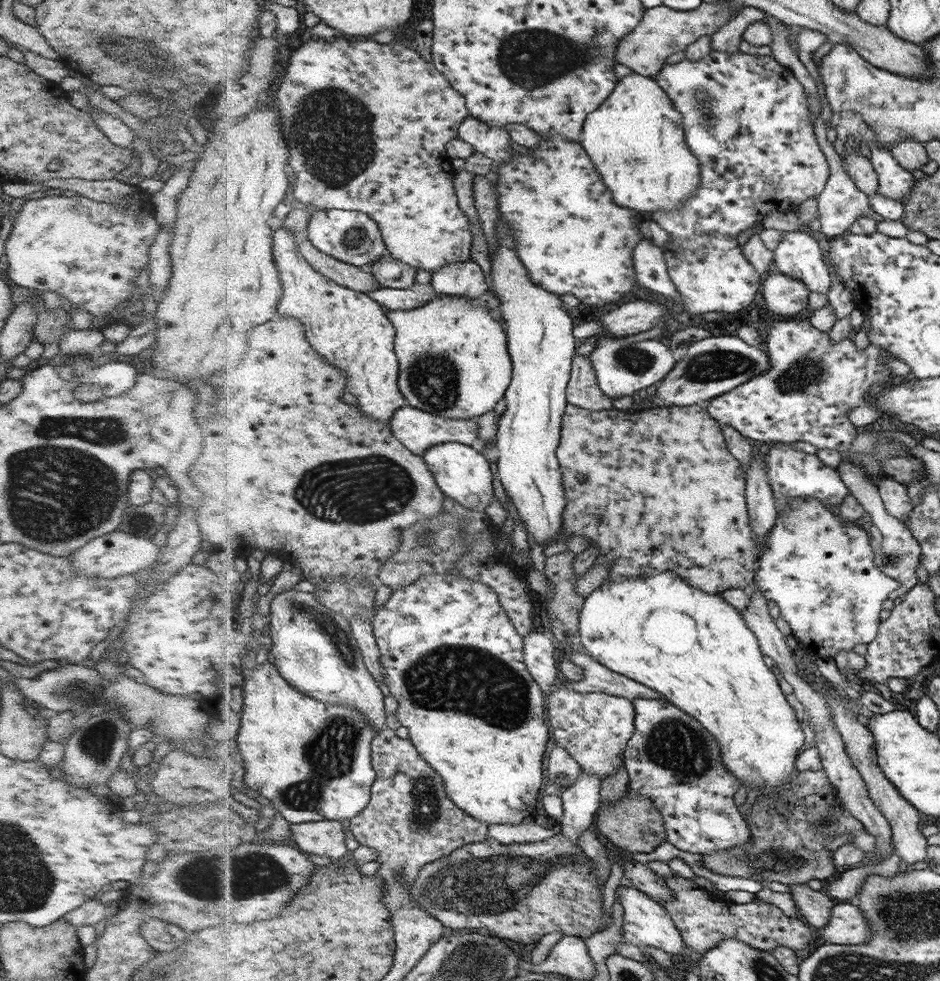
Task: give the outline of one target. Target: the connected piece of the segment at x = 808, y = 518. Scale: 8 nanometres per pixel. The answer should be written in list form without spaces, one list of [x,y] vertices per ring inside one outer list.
[[[796,497],[789,502],[789,511],[780,513],[777,516],[777,520],[771,531],[767,534],[767,537],[763,540],[765,544],[765,551],[761,556],[761,560],[756,567],[756,576],[758,582],[758,589],[760,593],[764,595],[766,601],[774,602],[780,609],[780,616],[790,625],[791,634],[794,634],[804,650],[811,653],[814,658],[834,658],[840,651],[853,651],[858,644],[870,645],[874,642],[874,639],[879,636],[878,626],[880,625],[880,614],[882,612],[882,606],[884,606],[884,600],[889,598],[890,594],[896,591],[900,584],[894,578],[890,578],[884,571],[881,571],[878,566],[875,565],[875,550],[874,546],[870,546],[870,538],[868,534],[858,528],[856,523],[843,523],[841,516],[838,514],[838,508],[830,508],[821,503],[820,499],[812,497]]]

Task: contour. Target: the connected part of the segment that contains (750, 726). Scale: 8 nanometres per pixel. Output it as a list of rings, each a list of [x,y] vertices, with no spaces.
[[[667,570],[654,576],[624,577],[614,582],[604,580],[604,583],[600,584],[600,587],[585,599],[578,620],[580,620],[580,627],[578,629],[581,643],[591,657],[606,668],[655,690],[670,704],[677,706],[684,713],[688,713],[696,721],[700,722],[700,725],[717,740],[717,743],[721,747],[721,761],[725,763],[726,770],[729,770],[730,774],[737,776],[744,786],[746,784],[750,788],[758,786],[759,796],[763,796],[763,794],[775,794],[777,788],[783,788],[785,784],[790,784],[793,781],[798,750],[804,744],[804,732],[798,726],[798,720],[796,720],[796,714],[794,714],[792,706],[786,702],[784,694],[780,694],[778,678],[764,664],[764,656],[762,656],[764,652],[760,652],[761,646],[758,646],[757,635],[752,634],[753,629],[744,624],[742,614],[722,599],[722,596],[706,594],[706,592],[700,591],[700,589],[690,587],[690,584],[684,583],[680,579],[679,574],[676,574],[673,570]]]

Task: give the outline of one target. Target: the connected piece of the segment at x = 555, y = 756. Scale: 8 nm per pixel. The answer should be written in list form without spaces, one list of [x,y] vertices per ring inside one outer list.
[[[561,746],[554,747],[548,758],[548,780],[543,792],[561,796],[570,788],[581,773],[580,765]]]

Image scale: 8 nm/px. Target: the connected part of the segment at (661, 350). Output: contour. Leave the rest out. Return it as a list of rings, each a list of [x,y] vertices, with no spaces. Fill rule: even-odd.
[[[597,336],[594,350],[589,359],[596,372],[596,381],[602,392],[612,399],[634,392],[645,394],[672,372],[677,364],[672,351],[655,339],[629,342],[621,337]]]

